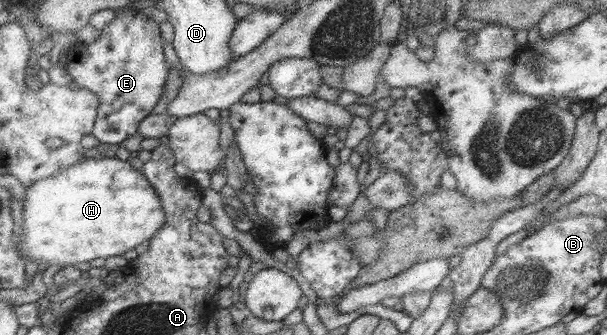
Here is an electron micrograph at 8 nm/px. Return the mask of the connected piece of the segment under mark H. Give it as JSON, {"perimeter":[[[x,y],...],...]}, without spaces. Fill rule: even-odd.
{"perimeter":[[[97,156],[84,158],[58,174],[26,188],[24,227],[16,233],[20,255],[42,266],[82,266],[92,259],[108,259],[150,241],[166,222],[154,187],[128,160]]]}

